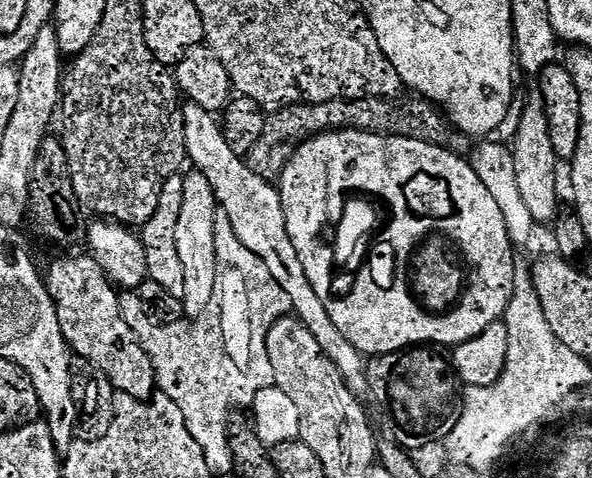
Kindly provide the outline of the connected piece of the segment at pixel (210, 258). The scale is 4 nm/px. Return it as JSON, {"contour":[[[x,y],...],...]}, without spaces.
{"contour":[[[191,171],[191,174],[184,176],[183,183],[184,191],[181,212],[175,228],[175,240],[177,255],[181,255],[181,271],[185,271],[183,311],[188,318],[194,319],[201,315],[201,311],[205,311],[205,307],[209,307],[209,299],[213,299],[213,287],[219,278],[214,227],[218,201],[203,173]]]}

